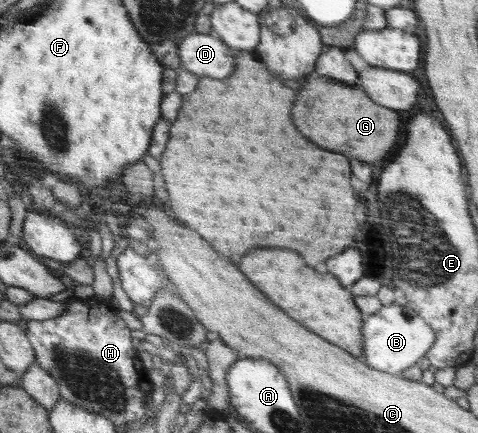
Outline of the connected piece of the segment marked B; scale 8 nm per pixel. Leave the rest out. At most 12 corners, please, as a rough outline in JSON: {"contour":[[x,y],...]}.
{"contour":[[407,304],[365,317],[371,369],[393,376],[415,365],[437,334]]}

